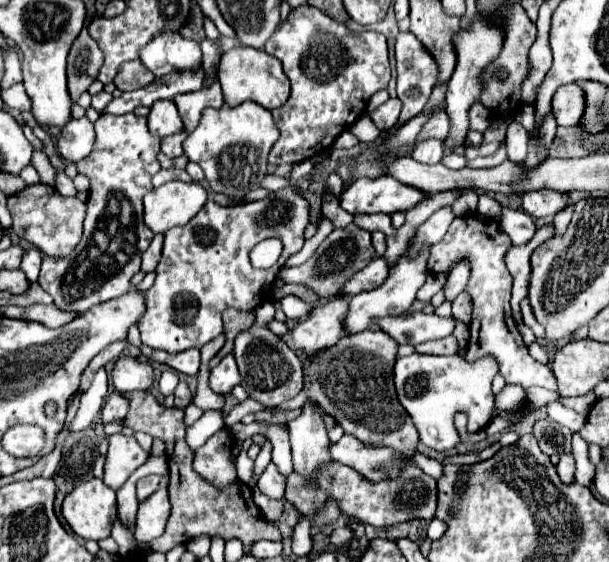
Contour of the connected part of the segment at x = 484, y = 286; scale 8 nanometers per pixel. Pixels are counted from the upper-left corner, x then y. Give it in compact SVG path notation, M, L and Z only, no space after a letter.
M458 217L450 223L448 233L438 245L430 247L430 271L448 271L454 261L470 259L472 277L468 281L466 293L472 295L474 301L474 319L470 325L470 343L466 361L478 361L480 357L494 357L498 361L500 373L504 375L506 383L510 385L524 385L524 387L544 387L550 391L558 391L556 379L546 365L540 365L524 345L516 323L510 313L510 291L512 291L512 275L506 269L504 253L510 247L510 239L504 231L476 231L476 219Z

